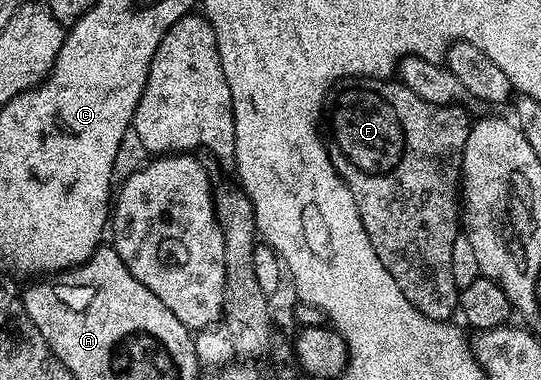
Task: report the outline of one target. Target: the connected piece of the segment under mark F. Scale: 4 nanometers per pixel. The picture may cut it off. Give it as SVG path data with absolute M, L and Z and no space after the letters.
M356 79L344 87L340 94L335 94L336 106L332 109L334 152L331 159L336 172L350 187L366 233L370 235L370 243L378 259L382 259L382 267L386 267L394 283L398 283L402 295L406 295L426 319L451 322L452 316L458 313L460 289L454 283L450 263L454 239L462 225L458 190L462 185L464 148L474 124L473 118L468 118L463 104L426 103L426 99L414 95L410 87L396 79Z

